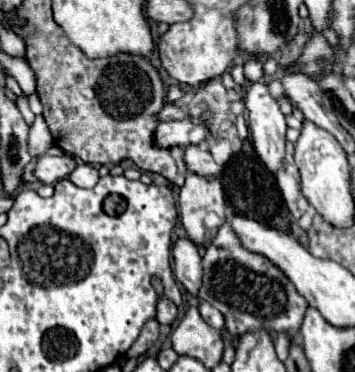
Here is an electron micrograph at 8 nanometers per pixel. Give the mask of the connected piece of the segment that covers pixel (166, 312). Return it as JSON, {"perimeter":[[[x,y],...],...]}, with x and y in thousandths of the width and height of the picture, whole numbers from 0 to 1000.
{"perimeter":[[[448,790],[448,812],[442,812],[442,866],[448,871],[487,871],[493,866],[493,849],[499,849],[499,823],[465,796],[465,790]]]}

